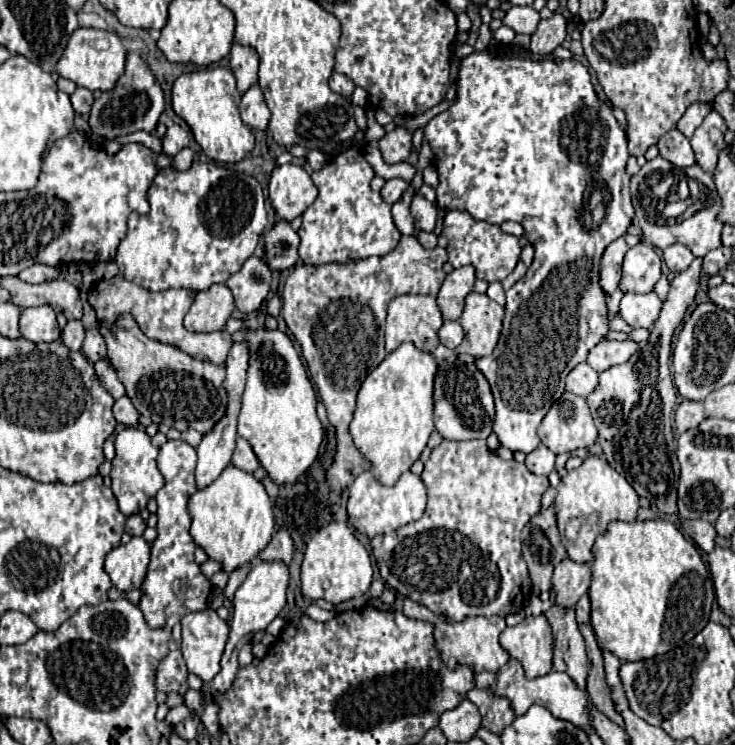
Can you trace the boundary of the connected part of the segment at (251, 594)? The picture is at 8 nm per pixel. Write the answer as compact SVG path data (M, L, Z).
M261 559L253 561L253 567L251 567L247 579L237 589L235 599L233 599L233 621L231 621L229 641L227 641L227 647L225 647L225 653L223 653L223 659L221 659L221 671L219 671L217 677L213 677L213 681L207 683L207 687L203 691L203 693L209 693L211 701L217 693L225 693L225 689L229 689L233 685L235 675L239 671L237 655L239 655L239 649L245 645L243 641L249 639L253 633L263 631L285 607L287 581L289 581L289 571L287 571L287 565L283 561L261 561Z

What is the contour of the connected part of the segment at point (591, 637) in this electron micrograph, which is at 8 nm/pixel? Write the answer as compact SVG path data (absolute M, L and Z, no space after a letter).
M581 623L579 625L581 635L585 637L585 645L587 645L587 657L591 661L591 669L589 669L589 677L587 677L587 693L591 703L597 707L597 711L605 713L611 721L615 721L617 725L623 727L623 719L619 717L617 711L613 711L613 703L609 697L609 689L605 683L605 673L603 673L603 653L595 641L595 633L591 629L591 625Z

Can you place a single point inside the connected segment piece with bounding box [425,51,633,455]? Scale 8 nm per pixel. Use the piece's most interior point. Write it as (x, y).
(529, 141)

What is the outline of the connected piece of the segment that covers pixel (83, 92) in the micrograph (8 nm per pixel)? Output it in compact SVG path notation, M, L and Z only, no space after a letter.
M77 87L75 93L71 95L71 103L73 103L73 109L77 115L87 115L93 105L93 93L85 87Z

